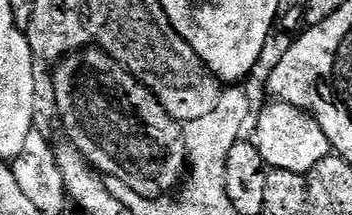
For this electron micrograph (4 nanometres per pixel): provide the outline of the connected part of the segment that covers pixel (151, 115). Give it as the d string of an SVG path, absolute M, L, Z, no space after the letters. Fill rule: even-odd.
M100 48L69 52L55 68L52 92L56 95L56 112L60 115L60 124L68 135L65 136L67 143L74 145L101 177L121 181L138 196L160 198L165 194L175 193L186 172L181 121L170 118L170 114L162 110L150 90L146 90L144 84Z

